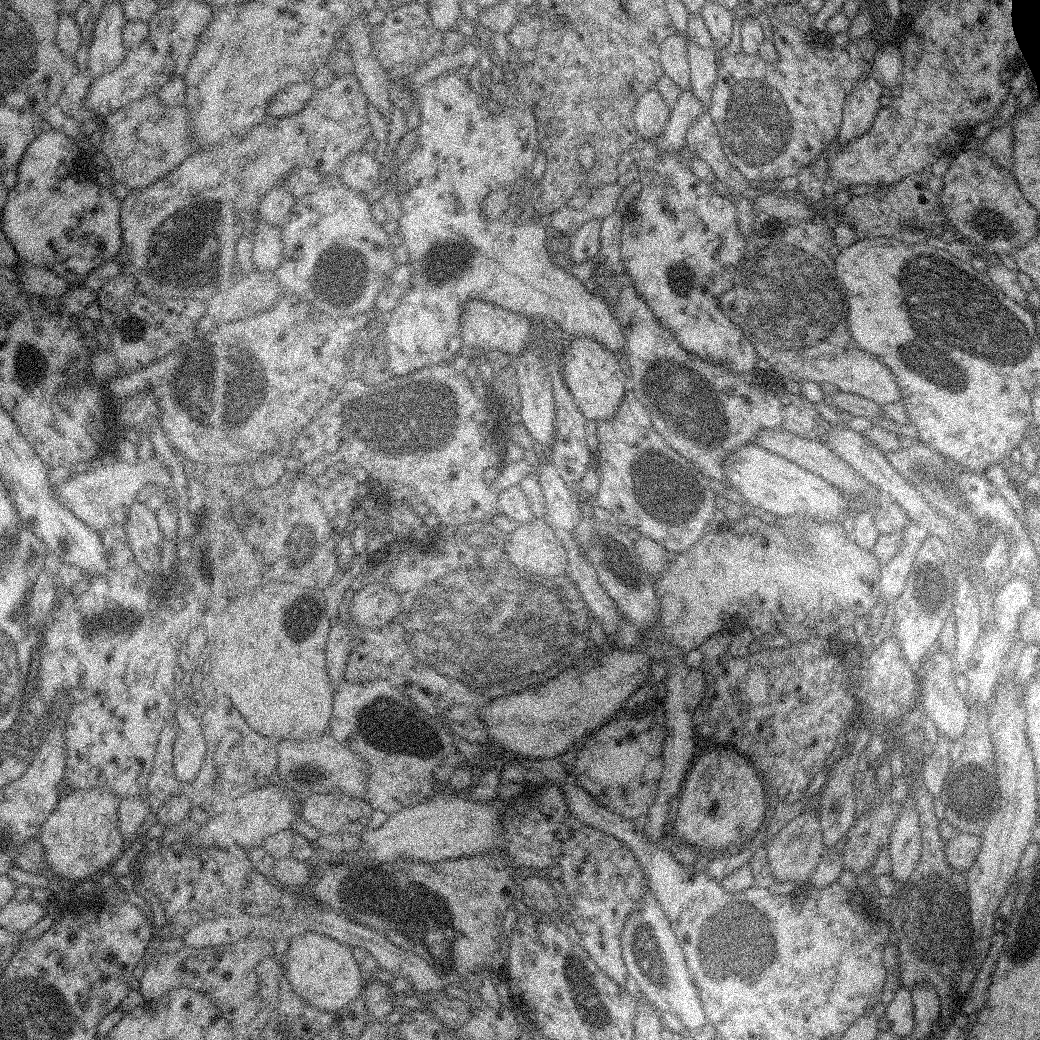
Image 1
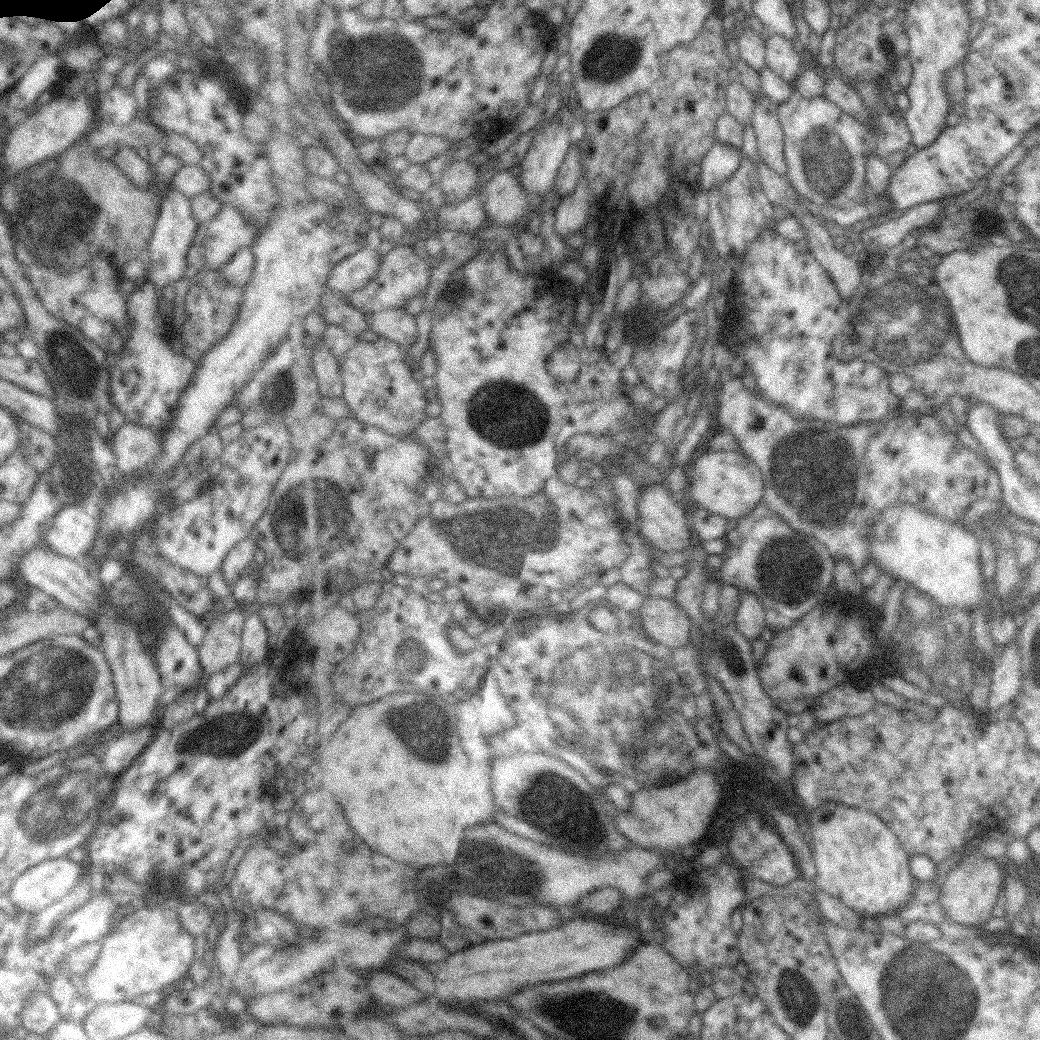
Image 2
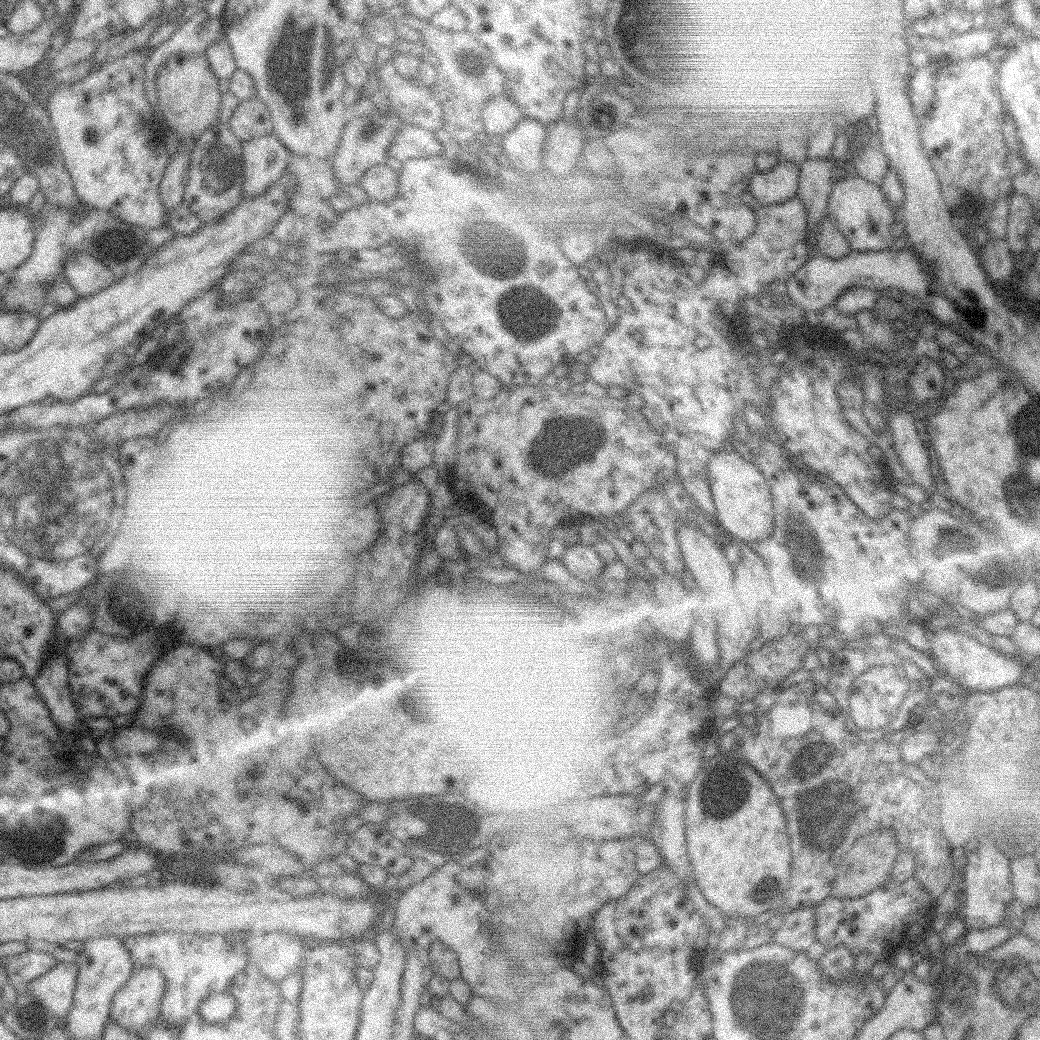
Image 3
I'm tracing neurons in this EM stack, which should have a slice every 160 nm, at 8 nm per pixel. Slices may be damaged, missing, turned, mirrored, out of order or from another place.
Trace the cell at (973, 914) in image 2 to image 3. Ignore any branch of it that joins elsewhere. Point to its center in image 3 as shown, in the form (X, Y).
(868, 865)

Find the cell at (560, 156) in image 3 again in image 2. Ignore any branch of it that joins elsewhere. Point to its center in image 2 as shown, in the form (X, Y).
(542, 161)

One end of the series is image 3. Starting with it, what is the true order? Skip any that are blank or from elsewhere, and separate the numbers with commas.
3, 2, 1

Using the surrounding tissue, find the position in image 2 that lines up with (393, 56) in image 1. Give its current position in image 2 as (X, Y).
(444, 236)

